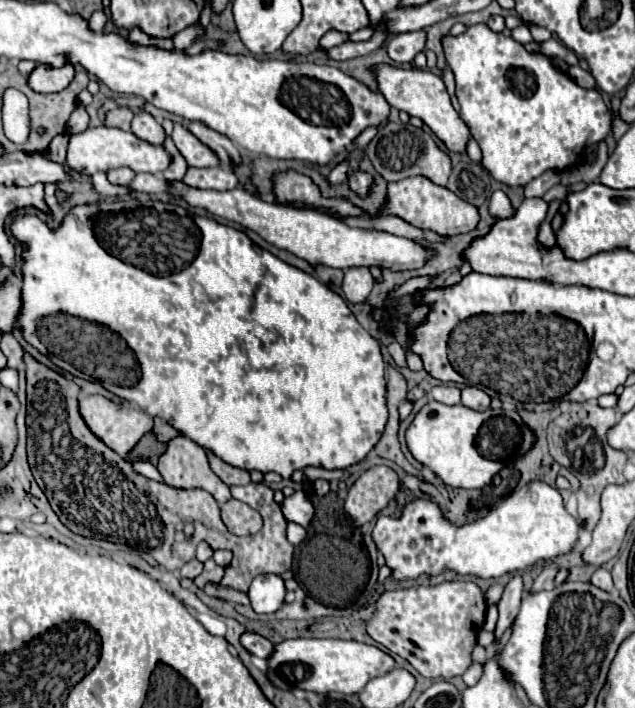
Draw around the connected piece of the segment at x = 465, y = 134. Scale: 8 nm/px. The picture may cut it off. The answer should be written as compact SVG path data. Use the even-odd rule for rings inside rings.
M386 63L374 65L372 73L378 81L378 91L386 97L390 107L396 107L398 111L406 111L408 115L422 119L434 131L434 135L446 143L450 151L460 151L460 153L466 151L470 131L466 123L462 123L456 109L452 107L450 95L446 93L446 87L438 75L424 69L402 69Z

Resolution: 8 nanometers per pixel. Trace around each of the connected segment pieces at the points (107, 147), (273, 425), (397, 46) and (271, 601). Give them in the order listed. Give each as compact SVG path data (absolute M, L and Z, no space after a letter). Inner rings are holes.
M96 127L96 129L86 129L80 135L72 135L70 137L70 145L68 145L68 167L76 173L88 173L94 175L96 171L108 171L114 167L130 167L136 173L162 173L168 165L170 165L172 157L166 153L166 149L162 145L150 145L148 141L138 139L134 133L126 133L120 129L112 129L112 127Z
M134 195L76 205L64 215L62 223L54 229L48 227L48 223L42 221L38 215L18 215L10 225L10 231L14 239L22 245L22 307L18 313L16 327L22 331L26 341L41 354L51 356L53 363L60 369L86 381L98 381L104 389L118 395L120 399L126 399L146 409L148 415L158 415L168 425L178 429L184 437L196 441L200 447L212 451L226 463L242 467L246 471L274 471L284 479L291 479L296 469L304 469L310 465L326 469L346 469L354 463L360 463L380 439L388 419L388 409L384 381L386 363L382 359L376 339L368 331L364 331L364 327L356 321L346 301L338 293L328 289L310 273L304 273L284 263L270 251L258 247L244 231L222 225L212 217L196 217L188 209L172 201L152 201ZM54 311L66 311L66 315L78 315L78 319L90 319L92 323L102 323L104 327L110 327L108 333L96 335L104 337L104 345L54 347L52 339L42 341L42 337L39 338L36 333L38 319L42 319L42 315L54 315Z
M414 31L414 33L402 33L392 39L388 39L388 55L396 63L410 63L420 51L426 47L426 31Z
M268 573L254 577L254 581L250 585L250 591L248 591L252 609L256 613L278 611L284 603L284 595L286 595L284 581L278 575L268 575Z

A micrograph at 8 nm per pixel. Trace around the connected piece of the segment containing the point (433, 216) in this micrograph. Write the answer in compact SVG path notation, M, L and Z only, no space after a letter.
M408 177L396 183L388 183L388 197L384 207L378 211L378 215L396 215L404 219L406 223L420 227L420 229L432 229L440 235L462 235L476 229L480 215L478 209L460 197L456 197L446 187L430 183L426 177Z

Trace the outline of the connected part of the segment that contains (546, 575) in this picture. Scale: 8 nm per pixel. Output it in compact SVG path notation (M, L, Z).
M552 561L552 563L548 563L542 571L540 571L540 575L534 579L534 583L532 583L532 591L542 591L542 589L554 589L556 585L554 585L554 577L556 577L556 573L558 573L558 565Z

